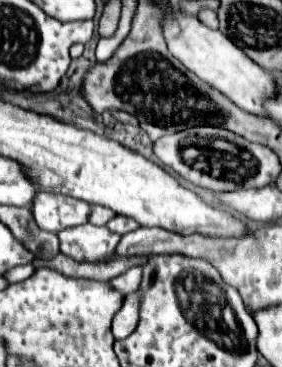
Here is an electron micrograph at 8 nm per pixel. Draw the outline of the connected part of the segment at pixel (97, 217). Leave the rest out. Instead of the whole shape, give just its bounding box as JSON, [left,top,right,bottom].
[89,206,115,226]

